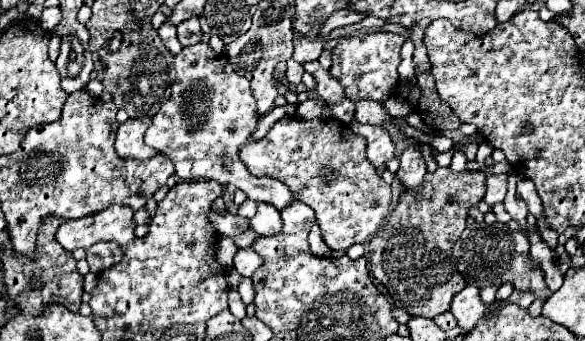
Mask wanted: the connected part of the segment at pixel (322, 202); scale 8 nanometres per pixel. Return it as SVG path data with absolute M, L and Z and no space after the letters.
M284 117L276 121L270 133L256 143L246 143L240 151L242 163L254 177L274 177L292 189L294 197L316 211L316 223L322 239L334 251L346 251L354 243L364 243L378 233L384 217L390 213L390 185L378 175L376 167L366 157L366 141L354 135L348 125L334 117L320 117L304 121L298 117Z

